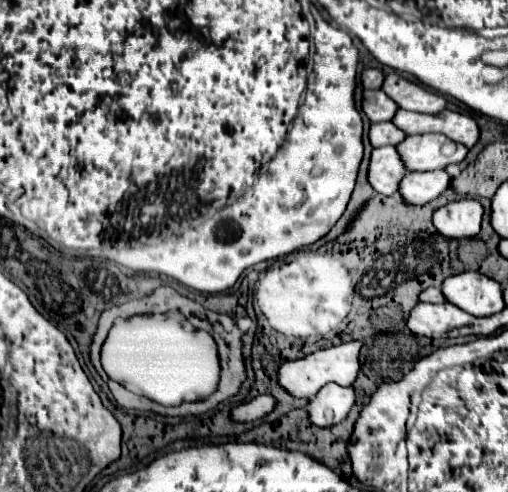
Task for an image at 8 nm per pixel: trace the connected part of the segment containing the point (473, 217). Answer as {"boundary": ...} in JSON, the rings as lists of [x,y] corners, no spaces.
{"boundary":[[[476,199],[452,201],[434,211],[432,223],[444,237],[474,237],[480,231],[484,209]]]}

